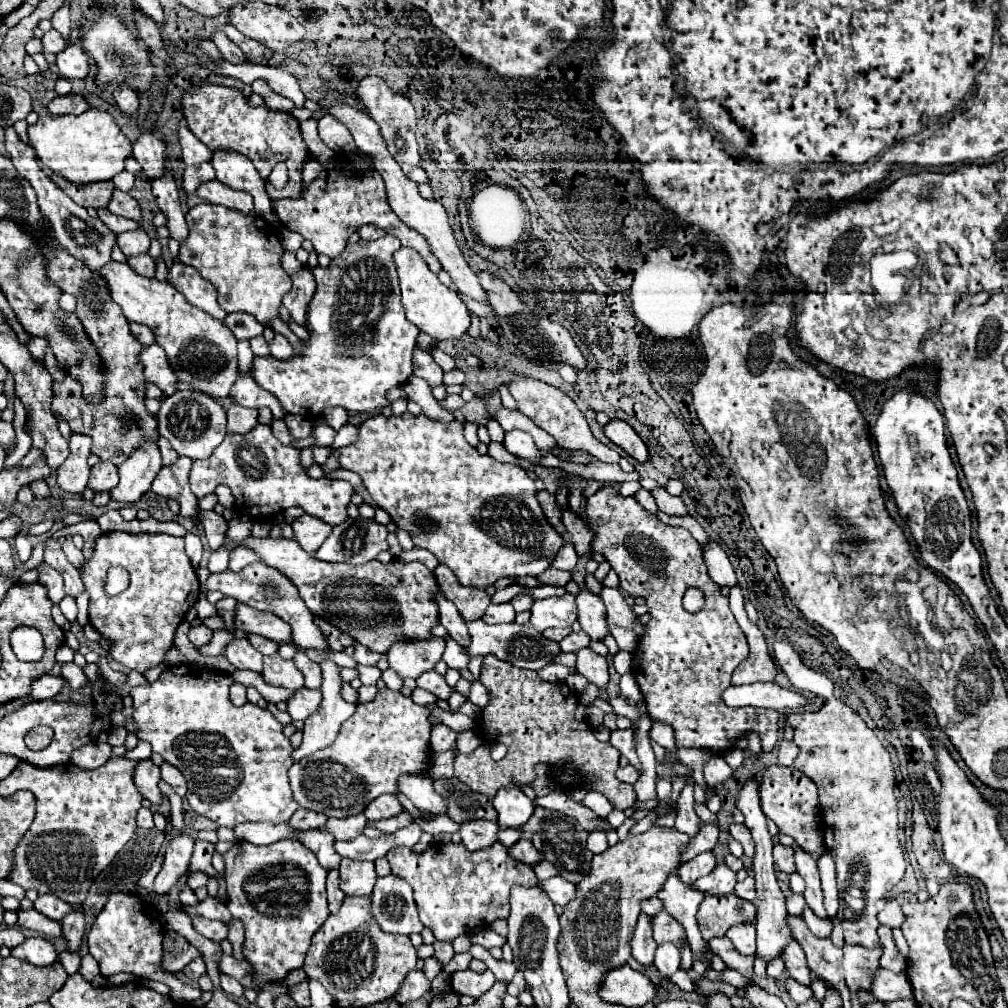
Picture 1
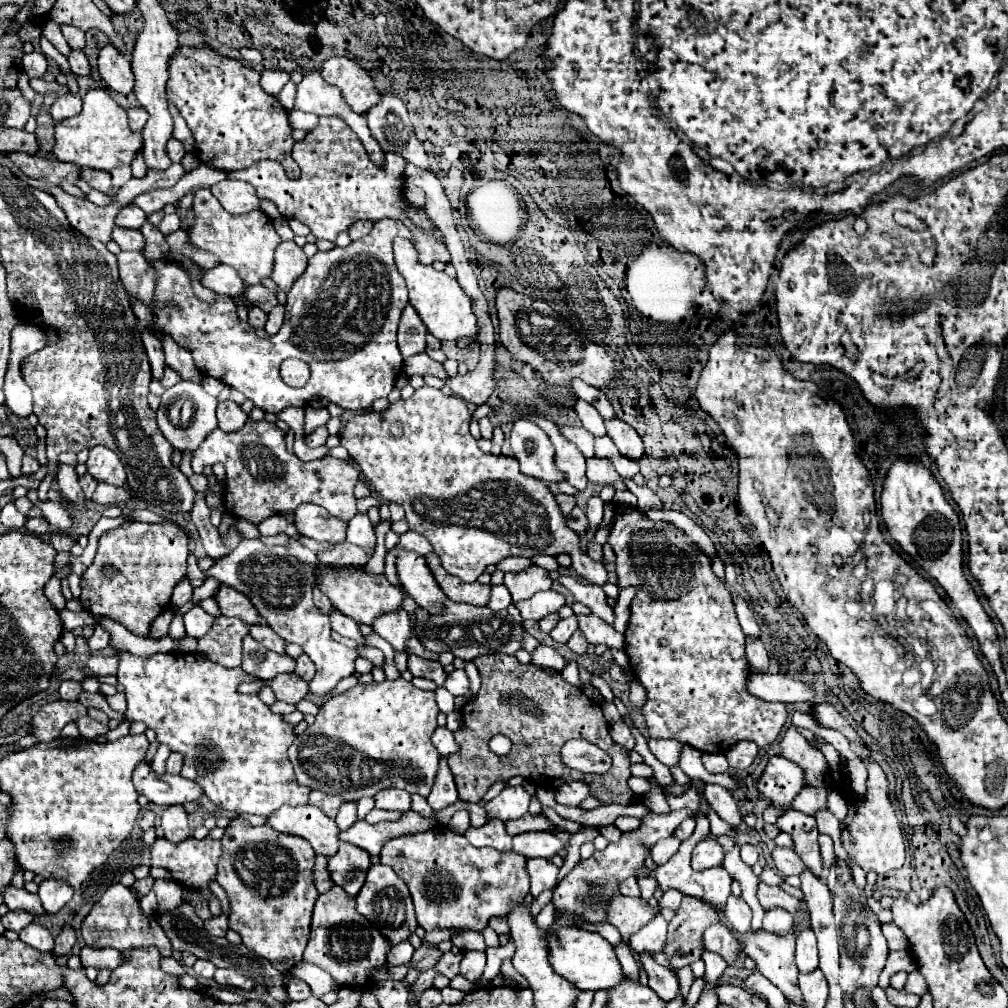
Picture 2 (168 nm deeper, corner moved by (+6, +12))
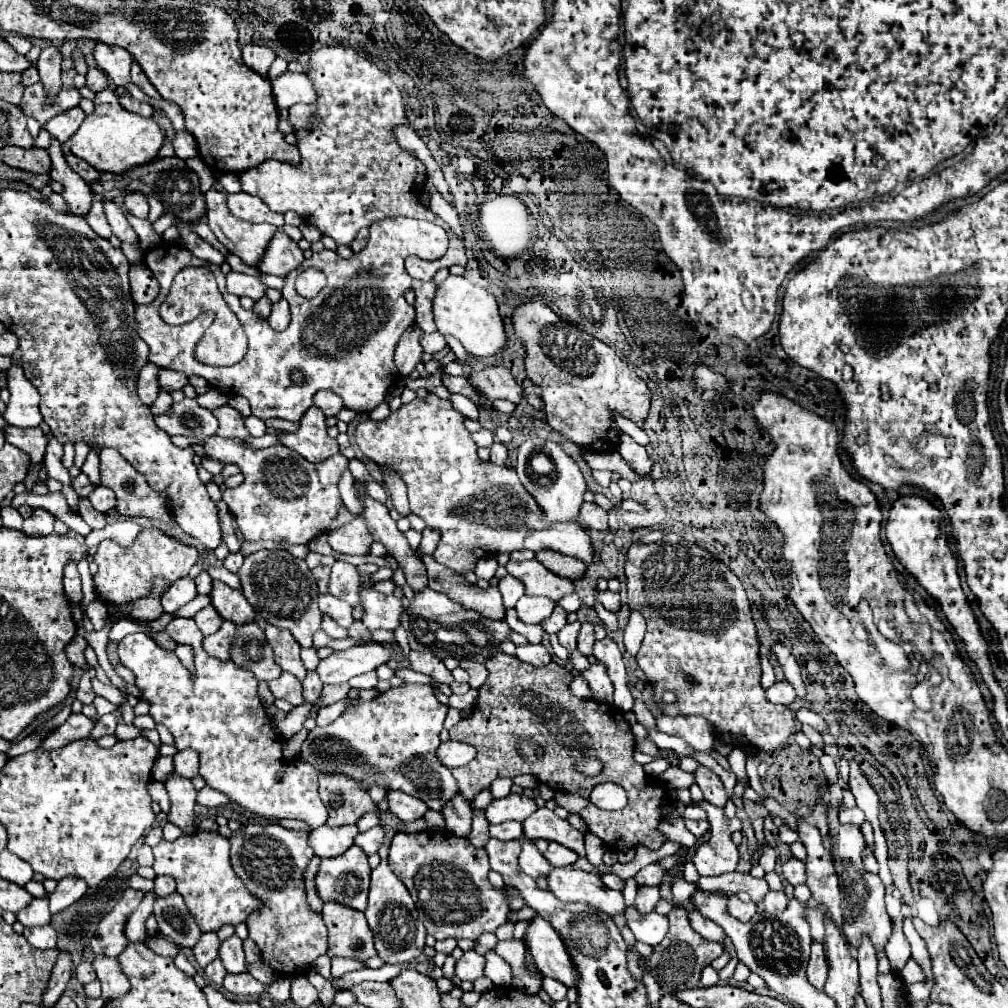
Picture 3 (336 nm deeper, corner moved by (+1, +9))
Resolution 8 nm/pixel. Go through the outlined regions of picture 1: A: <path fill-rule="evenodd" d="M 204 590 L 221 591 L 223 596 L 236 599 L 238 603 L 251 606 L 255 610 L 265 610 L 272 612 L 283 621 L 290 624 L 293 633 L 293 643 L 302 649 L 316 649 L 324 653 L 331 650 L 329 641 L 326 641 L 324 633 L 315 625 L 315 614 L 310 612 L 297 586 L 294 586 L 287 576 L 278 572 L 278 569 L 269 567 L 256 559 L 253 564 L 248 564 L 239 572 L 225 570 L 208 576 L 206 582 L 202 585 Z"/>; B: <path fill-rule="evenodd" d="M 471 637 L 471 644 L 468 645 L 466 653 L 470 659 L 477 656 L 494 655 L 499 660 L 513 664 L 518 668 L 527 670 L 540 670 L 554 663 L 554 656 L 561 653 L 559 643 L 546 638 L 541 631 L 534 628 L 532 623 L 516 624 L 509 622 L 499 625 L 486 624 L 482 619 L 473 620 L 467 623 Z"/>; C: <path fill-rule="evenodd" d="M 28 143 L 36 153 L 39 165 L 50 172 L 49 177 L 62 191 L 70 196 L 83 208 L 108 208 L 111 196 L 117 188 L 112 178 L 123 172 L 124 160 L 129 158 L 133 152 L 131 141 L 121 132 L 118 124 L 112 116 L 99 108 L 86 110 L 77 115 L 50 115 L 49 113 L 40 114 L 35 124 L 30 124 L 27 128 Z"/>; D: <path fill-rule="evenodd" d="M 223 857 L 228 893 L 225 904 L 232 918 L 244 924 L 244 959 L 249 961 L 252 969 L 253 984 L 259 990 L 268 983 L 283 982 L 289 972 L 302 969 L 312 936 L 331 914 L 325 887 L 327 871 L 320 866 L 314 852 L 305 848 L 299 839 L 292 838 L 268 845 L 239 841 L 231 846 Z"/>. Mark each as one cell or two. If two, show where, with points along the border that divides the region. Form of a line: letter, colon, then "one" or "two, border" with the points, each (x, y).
A: one
B: one
C: two, border (50, 173), (54, 172), (78, 184), (111, 179)
D: one

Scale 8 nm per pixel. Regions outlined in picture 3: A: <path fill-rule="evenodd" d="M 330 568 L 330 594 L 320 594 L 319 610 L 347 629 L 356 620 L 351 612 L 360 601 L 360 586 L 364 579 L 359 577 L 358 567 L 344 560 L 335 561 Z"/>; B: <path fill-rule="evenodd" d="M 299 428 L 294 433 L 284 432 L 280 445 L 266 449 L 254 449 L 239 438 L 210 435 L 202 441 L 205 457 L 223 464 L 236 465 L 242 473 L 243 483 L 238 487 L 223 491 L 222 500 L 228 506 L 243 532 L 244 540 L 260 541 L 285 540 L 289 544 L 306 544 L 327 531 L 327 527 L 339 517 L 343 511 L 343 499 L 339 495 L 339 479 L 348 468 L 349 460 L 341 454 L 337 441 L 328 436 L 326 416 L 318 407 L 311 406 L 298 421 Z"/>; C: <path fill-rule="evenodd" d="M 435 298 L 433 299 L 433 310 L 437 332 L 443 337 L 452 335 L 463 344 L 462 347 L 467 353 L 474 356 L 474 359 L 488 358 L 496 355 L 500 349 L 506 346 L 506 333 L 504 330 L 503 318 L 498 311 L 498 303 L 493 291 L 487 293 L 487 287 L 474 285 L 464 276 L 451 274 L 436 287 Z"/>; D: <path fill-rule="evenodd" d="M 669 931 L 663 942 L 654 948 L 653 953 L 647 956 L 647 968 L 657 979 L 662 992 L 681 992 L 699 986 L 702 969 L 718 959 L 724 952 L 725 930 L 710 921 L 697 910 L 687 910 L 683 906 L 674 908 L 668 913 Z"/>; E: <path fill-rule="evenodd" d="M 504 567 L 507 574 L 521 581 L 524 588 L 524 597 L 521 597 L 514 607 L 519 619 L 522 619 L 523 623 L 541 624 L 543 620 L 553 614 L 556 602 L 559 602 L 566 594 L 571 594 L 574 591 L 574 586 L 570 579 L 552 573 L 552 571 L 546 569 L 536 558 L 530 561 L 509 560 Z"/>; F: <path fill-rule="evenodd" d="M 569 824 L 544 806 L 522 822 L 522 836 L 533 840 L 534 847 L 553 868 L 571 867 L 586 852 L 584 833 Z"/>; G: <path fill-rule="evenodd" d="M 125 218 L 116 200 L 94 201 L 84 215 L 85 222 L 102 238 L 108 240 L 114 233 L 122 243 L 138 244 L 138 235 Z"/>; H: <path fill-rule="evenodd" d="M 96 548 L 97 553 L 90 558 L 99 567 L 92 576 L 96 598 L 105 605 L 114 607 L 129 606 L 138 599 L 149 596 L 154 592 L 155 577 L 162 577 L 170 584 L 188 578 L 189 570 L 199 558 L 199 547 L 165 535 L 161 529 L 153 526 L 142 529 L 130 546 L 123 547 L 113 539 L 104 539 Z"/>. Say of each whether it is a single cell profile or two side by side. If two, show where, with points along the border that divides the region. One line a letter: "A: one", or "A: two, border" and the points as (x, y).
A: two, border (330, 594), (332, 593), (341, 598), (352, 607)
B: two, border (280, 444), (285, 444), (310, 462), (318, 462), (339, 452)
C: one
D: two, border (690, 910), (689, 922), (691, 925), (708, 940), (722, 944)
E: two, border (524, 596), (544, 596), (555, 602)
F: two, border (533, 840), (535, 838), (544, 838), (559, 842), (579, 856)
G: two, border (103, 202), (104, 215), (112, 232)
H: one

